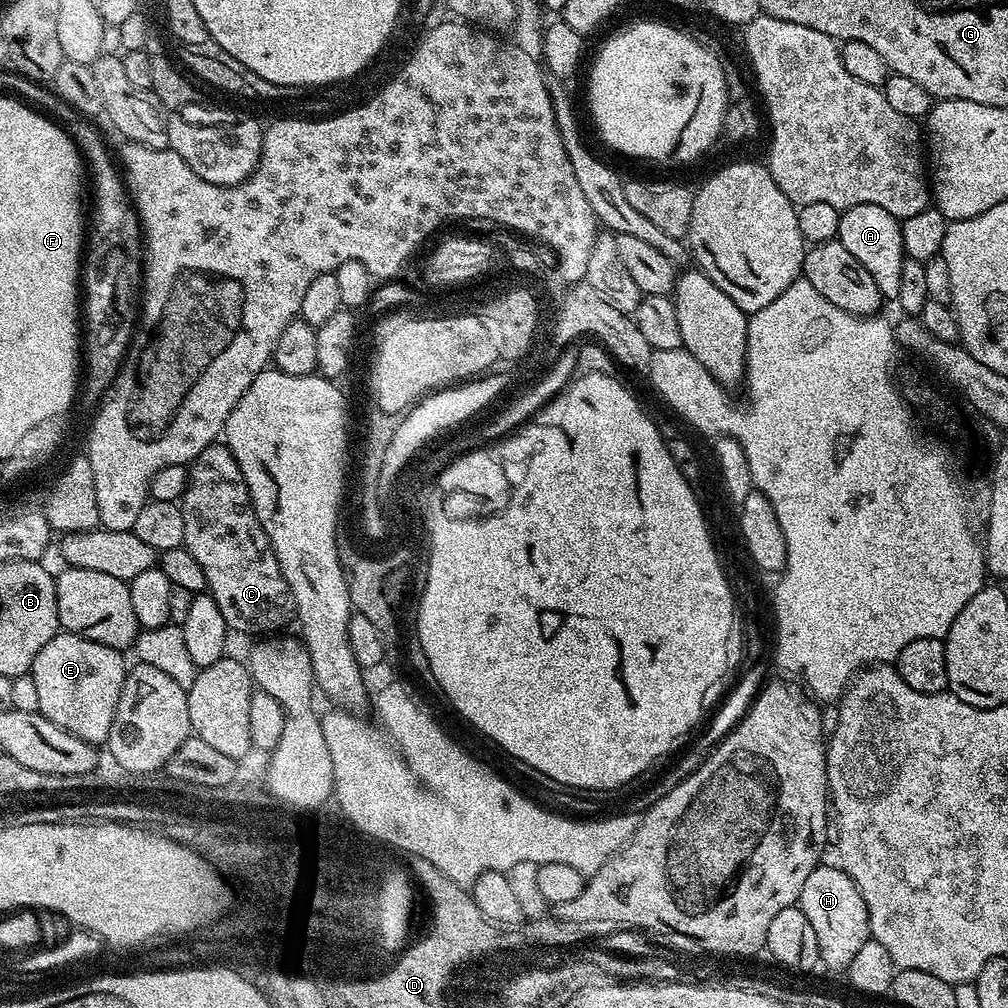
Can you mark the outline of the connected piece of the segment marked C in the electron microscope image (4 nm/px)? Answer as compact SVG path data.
M214 443L196 456L189 469L188 483L182 493L180 505L185 523L184 548L190 550L206 574L207 589L220 608L229 631L260 636L281 631L282 626L288 622L290 624L295 619L293 596L266 532L258 522L241 468L227 445Z

